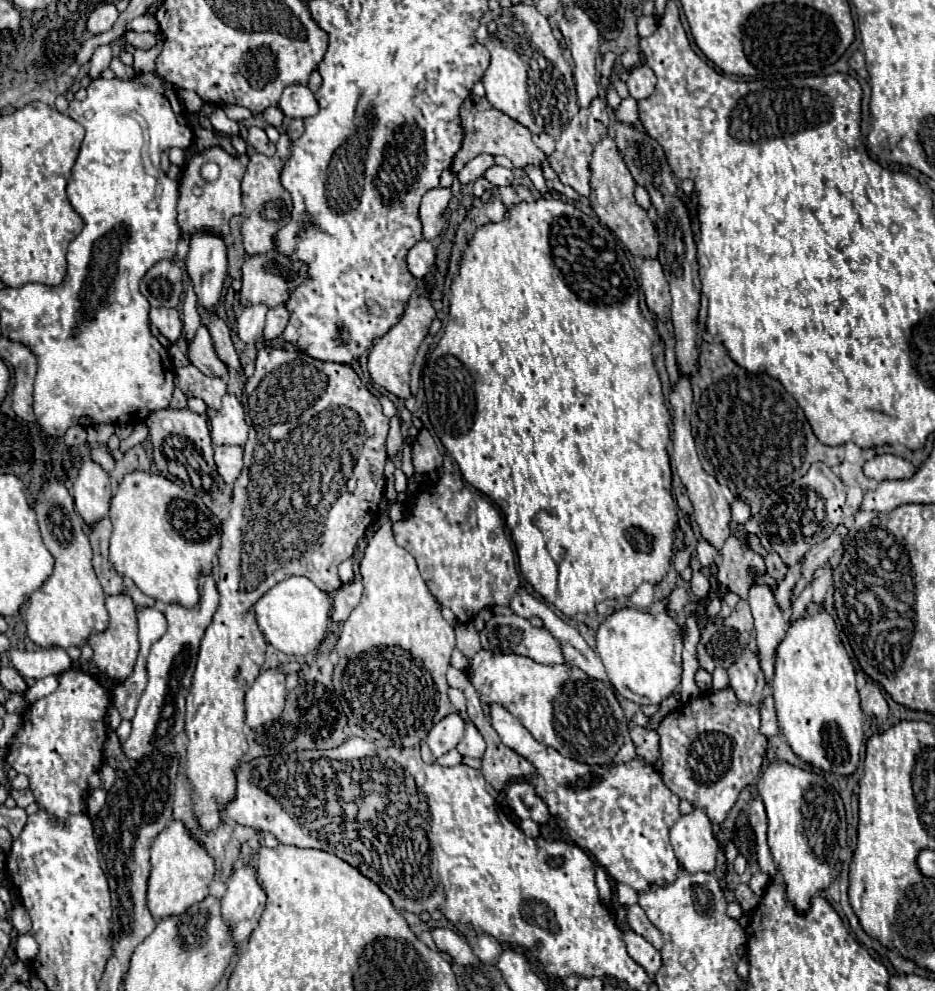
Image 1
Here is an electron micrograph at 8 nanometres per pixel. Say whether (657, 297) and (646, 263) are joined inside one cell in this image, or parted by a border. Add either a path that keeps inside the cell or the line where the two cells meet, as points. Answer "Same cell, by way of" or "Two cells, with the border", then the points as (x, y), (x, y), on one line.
Same cell, by way of (651, 293)

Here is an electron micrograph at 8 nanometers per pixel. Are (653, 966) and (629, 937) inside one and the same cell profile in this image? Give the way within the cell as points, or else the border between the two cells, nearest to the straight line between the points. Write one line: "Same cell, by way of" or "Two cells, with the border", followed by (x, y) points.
Same cell, by way of (650, 966), (637, 953)

